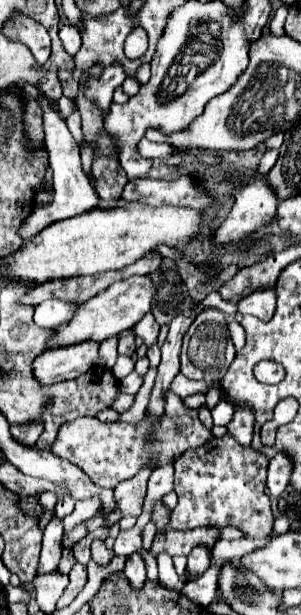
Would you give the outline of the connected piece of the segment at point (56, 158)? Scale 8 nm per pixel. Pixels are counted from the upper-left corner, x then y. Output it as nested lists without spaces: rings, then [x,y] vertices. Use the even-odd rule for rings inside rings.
[[[39,90],[39,96],[37,96],[37,104],[41,106],[43,110],[43,132],[45,132],[45,146],[47,146],[47,152],[49,152],[49,168],[53,170],[53,190],[55,190],[55,200],[53,204],[45,206],[45,208],[35,208],[29,218],[21,224],[19,228],[19,236],[23,240],[29,240],[33,238],[37,232],[41,232],[45,226],[49,226],[51,222],[55,220],[65,220],[65,218],[73,218],[73,216],[79,216],[83,212],[89,212],[99,204],[99,196],[95,194],[93,186],[89,184],[87,176],[83,174],[81,170],[81,158],[79,158],[79,146],[77,142],[73,140],[65,120],[59,116],[59,112],[55,110],[55,104]]]

